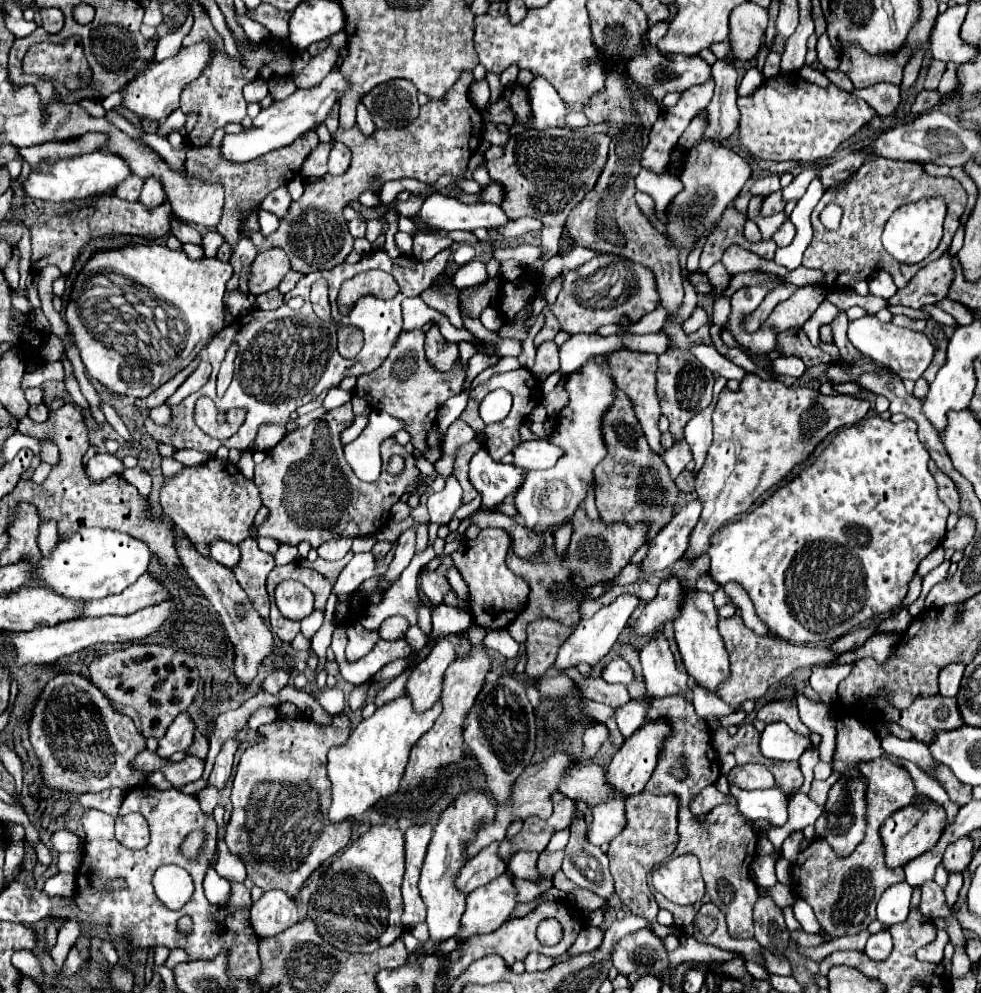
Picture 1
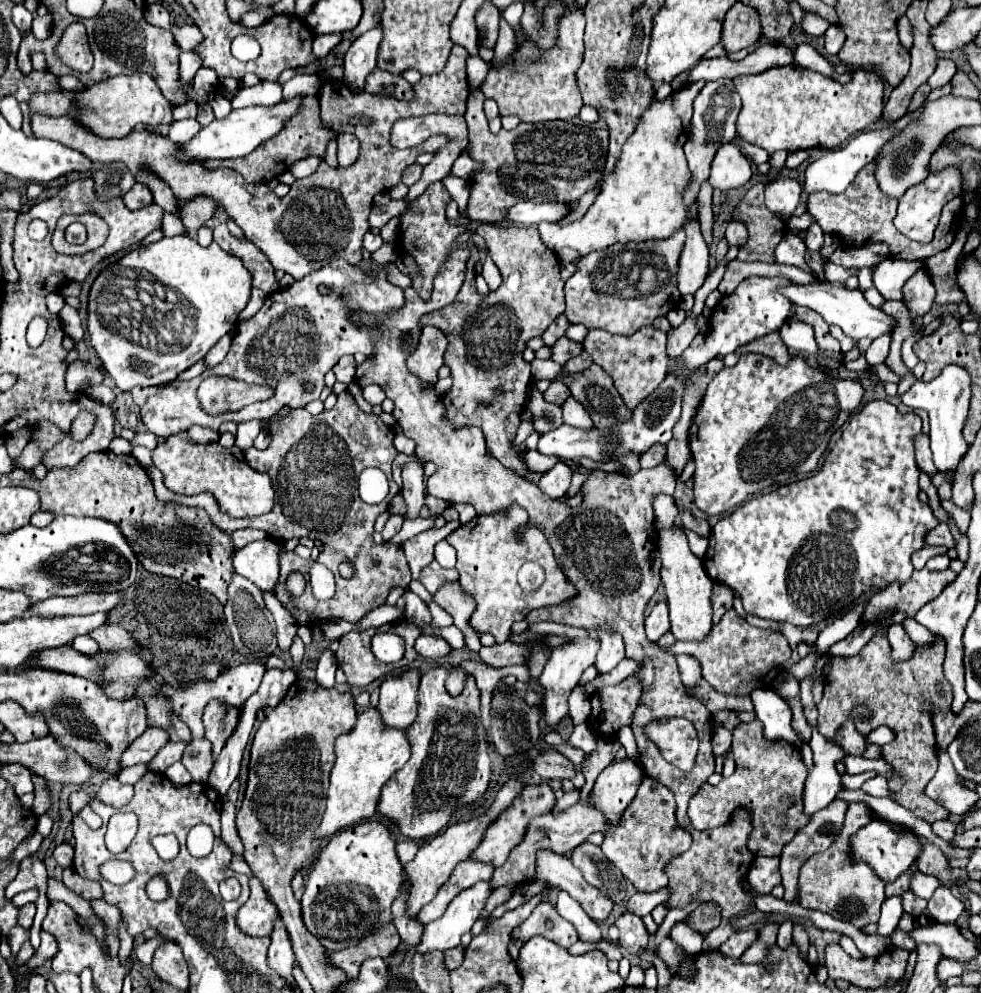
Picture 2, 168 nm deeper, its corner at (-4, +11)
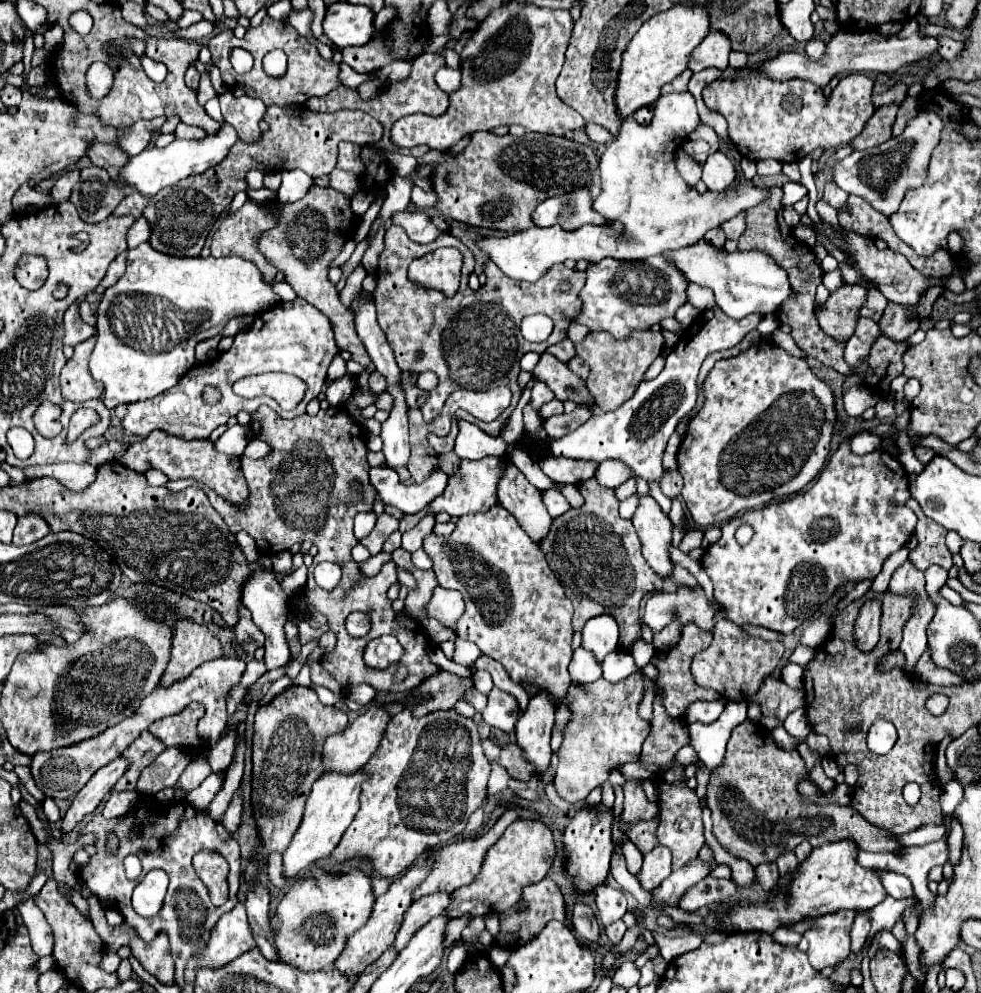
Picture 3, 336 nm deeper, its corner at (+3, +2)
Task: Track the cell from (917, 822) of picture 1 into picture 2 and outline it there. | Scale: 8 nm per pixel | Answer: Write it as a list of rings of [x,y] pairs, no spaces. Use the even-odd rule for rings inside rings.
[[[872,820],[870,824],[862,826],[850,840],[850,850],[852,850],[852,862],[866,862],[874,874],[890,884],[894,882],[900,874],[904,874],[910,866],[912,860],[916,860],[916,840],[908,840],[908,836],[896,836],[888,824],[880,824],[880,820]]]

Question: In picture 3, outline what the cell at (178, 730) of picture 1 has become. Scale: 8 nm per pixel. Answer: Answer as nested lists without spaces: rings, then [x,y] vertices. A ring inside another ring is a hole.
[[[117,757],[113,759],[109,765],[101,767],[91,779],[89,783],[75,795],[71,807],[67,809],[65,817],[63,817],[63,831],[71,831],[85,815],[93,813],[97,809],[97,805],[101,803],[101,799],[111,793],[113,785],[121,779],[121,775],[125,773],[125,769],[129,769],[129,761],[127,757]]]

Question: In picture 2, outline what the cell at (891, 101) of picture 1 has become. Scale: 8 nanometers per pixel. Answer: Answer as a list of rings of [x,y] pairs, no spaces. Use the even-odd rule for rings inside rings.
[[[801,43],[797,46],[794,61],[794,64],[802,68],[819,72],[837,80],[840,84],[846,84],[850,80],[850,74],[835,73],[832,64],[808,43]]]

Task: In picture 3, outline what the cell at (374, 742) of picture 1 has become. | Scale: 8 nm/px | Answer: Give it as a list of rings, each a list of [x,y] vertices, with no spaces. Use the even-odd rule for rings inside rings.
[[[357,769],[357,773],[325,773],[319,777],[317,783],[313,783],[311,795],[305,805],[303,821],[289,845],[289,849],[283,853],[283,873],[285,877],[295,877],[299,871],[311,867],[313,863],[321,861],[323,857],[329,857],[333,849],[339,845],[345,829],[351,825],[353,817],[359,809],[359,795],[361,795],[361,783],[369,779],[369,773],[363,769]]]

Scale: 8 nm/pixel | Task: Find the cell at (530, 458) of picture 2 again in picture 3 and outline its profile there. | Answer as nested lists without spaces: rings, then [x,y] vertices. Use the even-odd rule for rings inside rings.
[[[547,455],[545,459],[539,461],[541,471],[551,477],[557,483],[573,483],[579,485],[581,481],[587,481],[595,475],[597,463],[593,461],[577,461],[577,459],[565,459],[565,457],[553,457]]]

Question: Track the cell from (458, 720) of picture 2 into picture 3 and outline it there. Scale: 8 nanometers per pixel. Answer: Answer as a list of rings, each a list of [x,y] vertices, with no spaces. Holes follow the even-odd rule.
[[[401,709],[391,717],[385,737],[375,755],[365,765],[371,779],[361,785],[361,809],[345,831],[341,843],[333,851],[333,859],[343,861],[351,857],[367,857],[375,863],[381,877],[395,877],[413,865],[431,847],[445,845],[463,833],[467,819],[479,809],[485,793],[491,765],[481,749],[481,739],[473,719],[461,717],[455,709],[413,717],[409,709]]]

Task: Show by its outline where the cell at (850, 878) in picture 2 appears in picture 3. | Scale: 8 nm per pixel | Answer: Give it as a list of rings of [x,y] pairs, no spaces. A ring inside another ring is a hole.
[[[837,911],[813,919],[813,927],[803,933],[809,941],[809,963],[815,969],[833,967],[851,953],[851,925],[857,911]]]

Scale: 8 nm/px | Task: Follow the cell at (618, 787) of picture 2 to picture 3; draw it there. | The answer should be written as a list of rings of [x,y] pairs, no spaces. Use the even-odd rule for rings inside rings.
[[[601,803],[597,807],[583,805],[575,813],[575,817],[567,825],[567,829],[563,831],[563,857],[565,857],[567,873],[573,877],[575,891],[589,893],[605,881],[605,877],[609,873],[611,853],[613,853],[613,837],[611,837],[613,821],[615,821],[613,809],[609,809]]]

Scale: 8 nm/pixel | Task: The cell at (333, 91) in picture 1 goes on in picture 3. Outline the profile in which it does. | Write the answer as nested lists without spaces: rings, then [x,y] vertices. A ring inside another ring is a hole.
[[[223,123],[215,135],[205,135],[203,139],[175,139],[171,145],[167,145],[163,149],[149,147],[129,159],[129,163],[121,169],[117,183],[123,185],[125,189],[135,189],[143,195],[155,195],[157,191],[161,191],[169,185],[175,185],[177,181],[181,181],[185,177],[205,173],[213,165],[221,163],[237,141],[239,141],[239,137],[237,137],[237,131],[233,129],[233,125]]]

